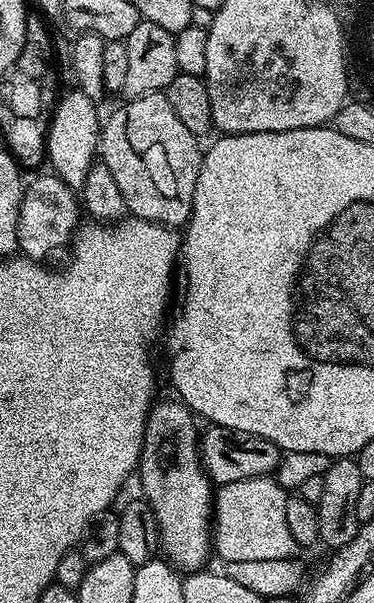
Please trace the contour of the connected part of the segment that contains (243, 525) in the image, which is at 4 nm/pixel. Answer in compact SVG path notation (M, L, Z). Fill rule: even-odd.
M262 475L249 477L245 481L224 483L214 492L213 501L213 551L223 558L224 564L233 561L281 561L295 559L300 550L297 541L293 541L293 533L289 533L289 525L285 517L285 505L288 492L279 483L278 478Z

